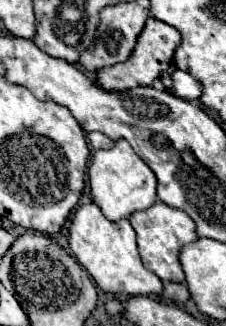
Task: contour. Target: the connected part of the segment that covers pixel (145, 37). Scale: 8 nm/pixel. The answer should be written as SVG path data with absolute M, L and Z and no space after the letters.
M150 17L146 21L140 37L138 37L138 43L136 43L130 59L126 63L96 71L96 79L108 91L126 91L126 89L132 89L138 85L152 85L154 79L158 79L164 71L170 69L172 57L180 45L180 41L182 41L182 37L180 37L178 29L172 29L172 25L168 25L164 21L156 21L154 17Z

